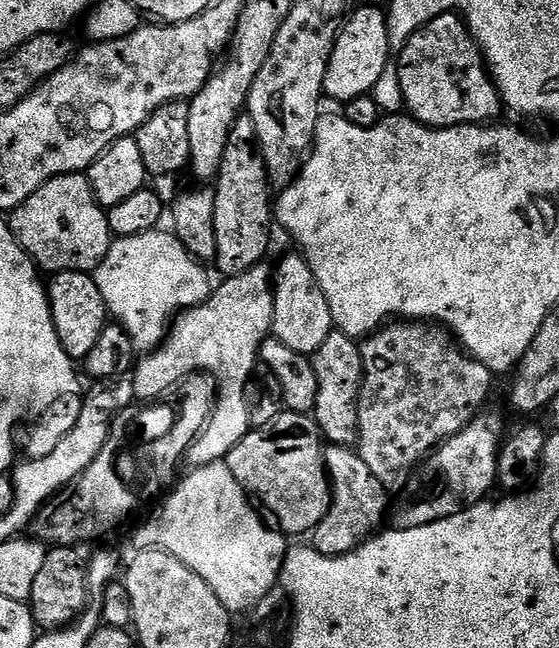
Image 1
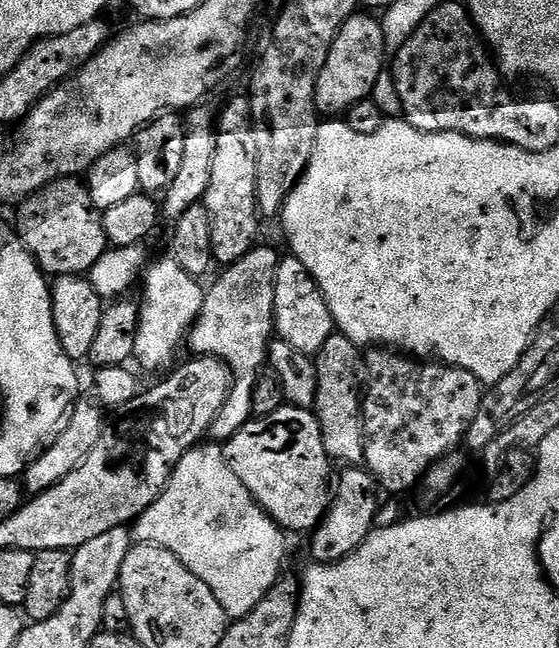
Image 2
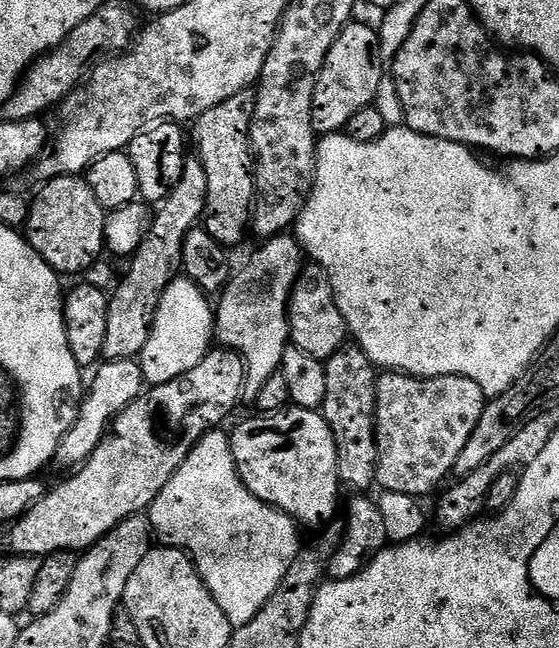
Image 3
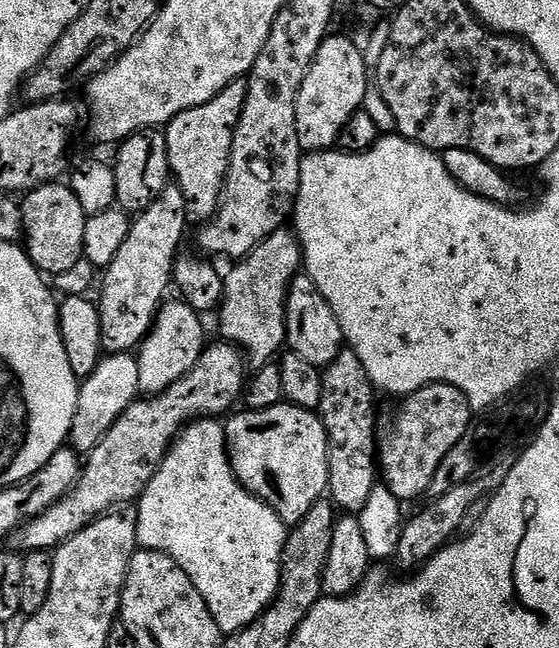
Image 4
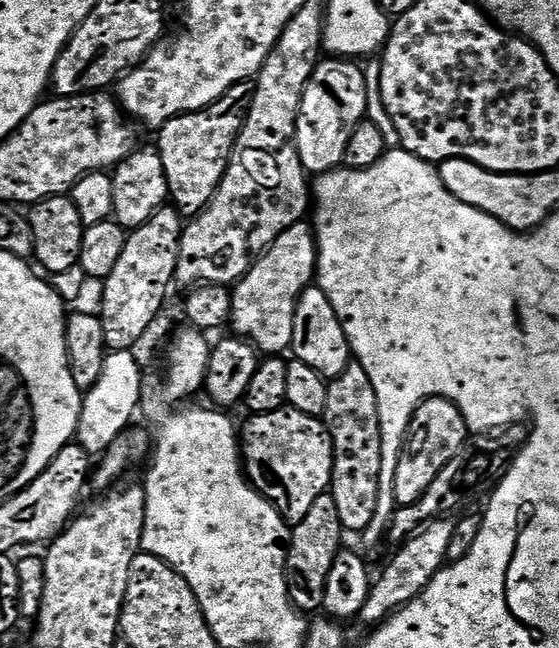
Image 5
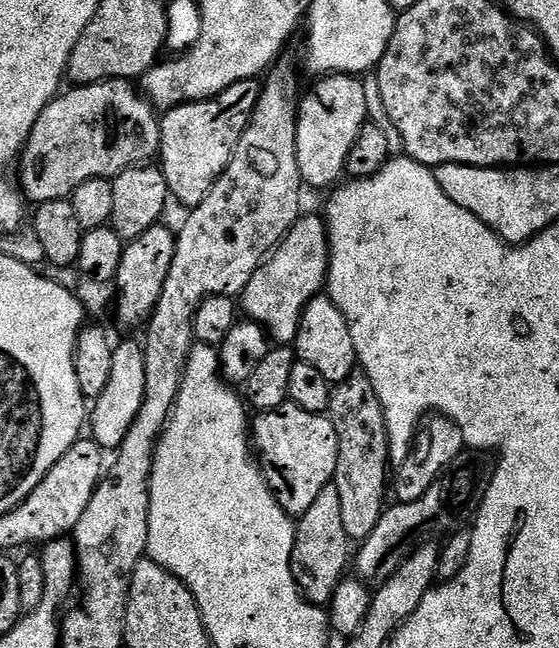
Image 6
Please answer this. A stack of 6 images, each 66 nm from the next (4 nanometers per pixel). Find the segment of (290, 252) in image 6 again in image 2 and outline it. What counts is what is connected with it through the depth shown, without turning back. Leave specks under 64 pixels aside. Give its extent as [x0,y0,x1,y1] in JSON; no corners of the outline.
[186,246,282,442]

